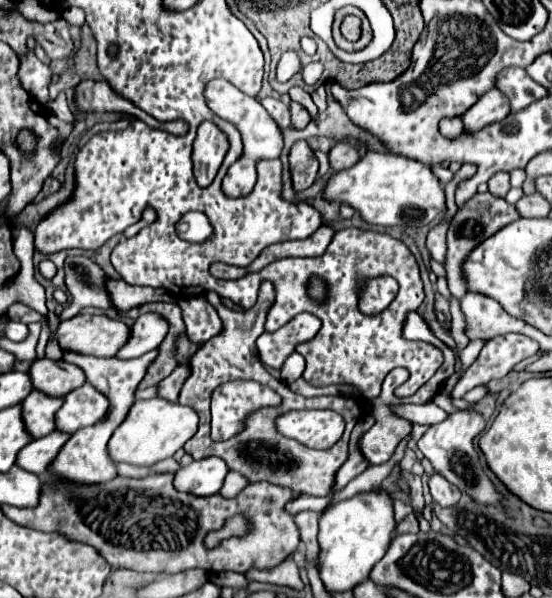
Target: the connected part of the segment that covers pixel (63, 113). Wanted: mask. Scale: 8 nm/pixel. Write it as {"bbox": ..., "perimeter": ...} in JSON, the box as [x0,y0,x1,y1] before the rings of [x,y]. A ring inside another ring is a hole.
{"bbox":[47,95,73,121],"perimeter":[[[63,95],[57,97],[53,103],[47,103],[47,107],[49,107],[59,119],[63,119],[63,121],[73,121],[73,113],[71,113],[69,103],[67,103],[67,99],[65,99]]]}

